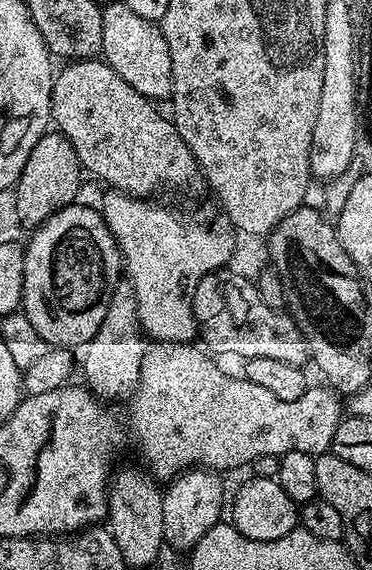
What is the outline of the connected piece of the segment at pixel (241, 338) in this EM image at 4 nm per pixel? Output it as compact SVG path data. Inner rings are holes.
M228 270L211 272L201 278L195 287L193 299L198 335L201 340L203 336L202 343L212 353L243 356L244 361L253 358L281 358L281 362L300 366L306 365L306 360L308 363L307 339L301 334L295 319L286 311L265 306L265 302L261 302L258 287L252 281Z

